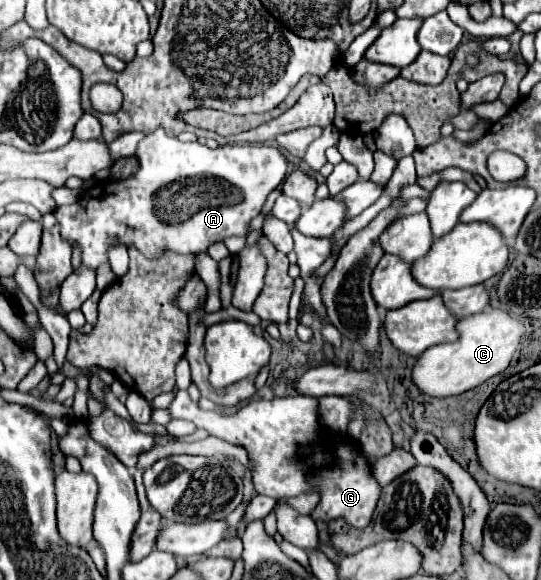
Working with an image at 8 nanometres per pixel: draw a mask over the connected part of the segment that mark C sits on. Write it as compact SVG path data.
M486 309L458 321L458 341L426 349L412 367L412 383L430 397L444 399L460 395L502 373L520 345L524 325L502 309Z

